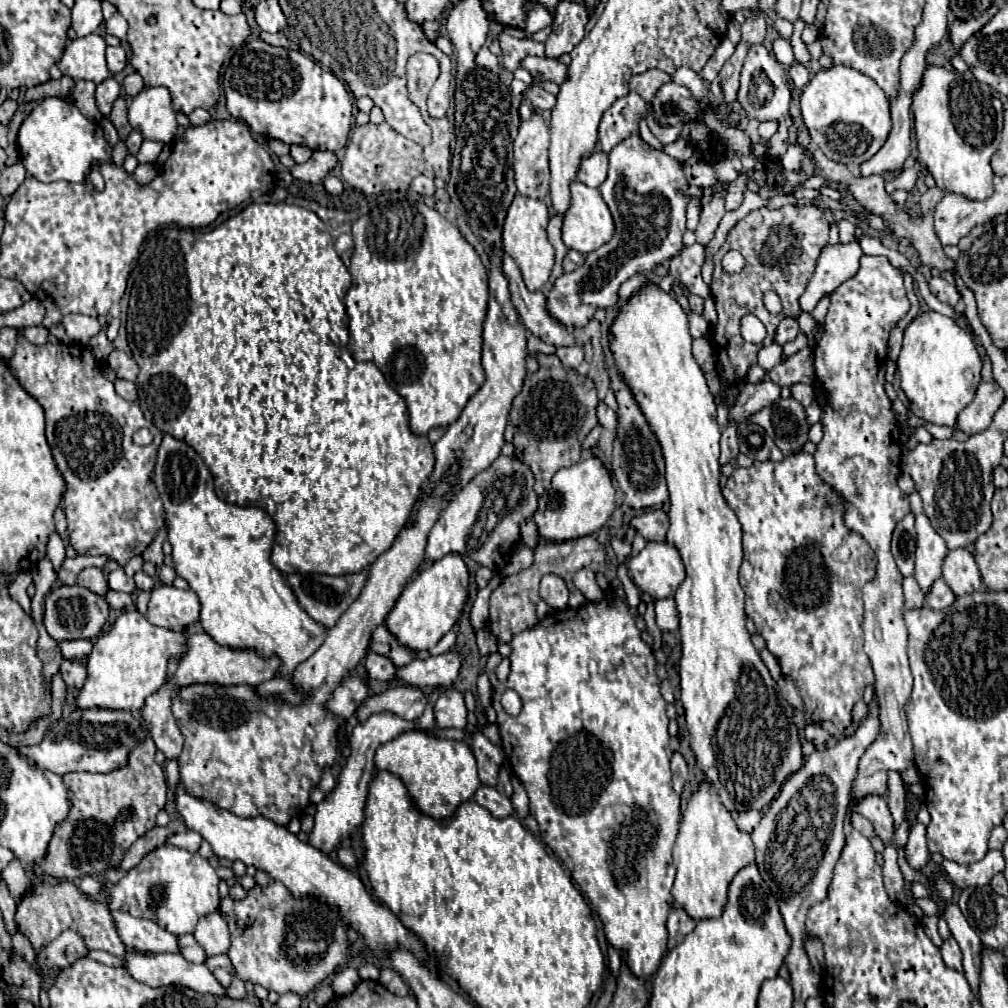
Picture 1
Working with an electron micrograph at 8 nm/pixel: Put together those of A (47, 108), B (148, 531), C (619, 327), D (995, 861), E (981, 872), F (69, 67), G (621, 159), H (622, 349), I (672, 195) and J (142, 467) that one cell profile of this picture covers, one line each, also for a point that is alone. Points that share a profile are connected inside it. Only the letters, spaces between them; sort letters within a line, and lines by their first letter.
A
B J
C H
D E
F
G I

